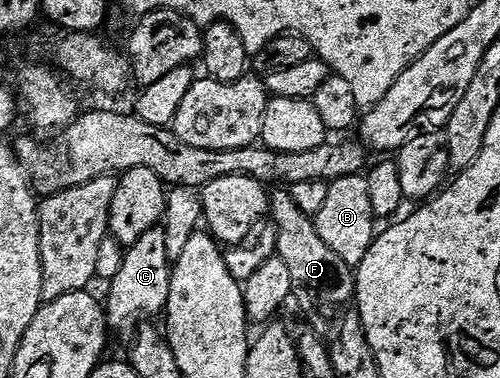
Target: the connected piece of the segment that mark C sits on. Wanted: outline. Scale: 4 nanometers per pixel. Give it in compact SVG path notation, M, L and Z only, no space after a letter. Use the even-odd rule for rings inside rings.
M161 226L147 230L139 242L125 248L125 258L123 266L119 266L119 274L115 274L115 278L107 284L107 323L114 333L132 333L138 322L152 321L164 313L169 304L174 263L175 260L168 256L167 234Z

